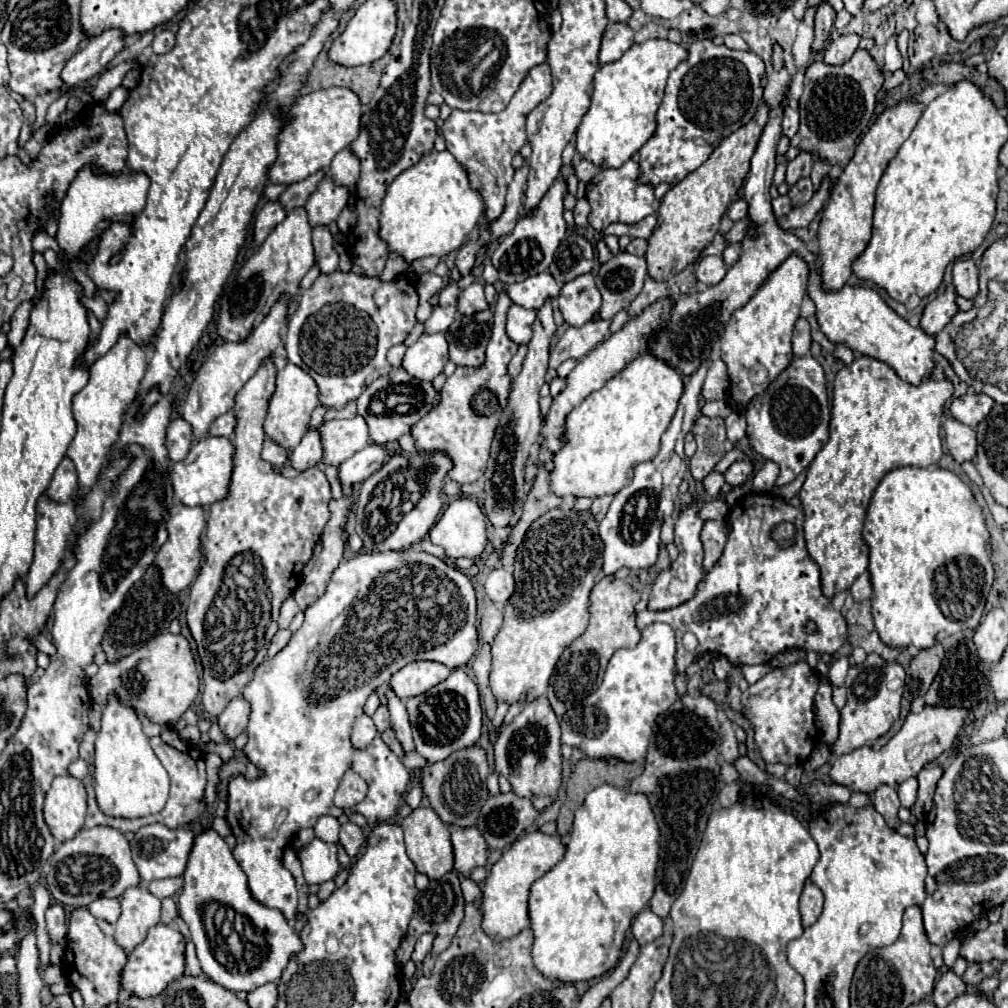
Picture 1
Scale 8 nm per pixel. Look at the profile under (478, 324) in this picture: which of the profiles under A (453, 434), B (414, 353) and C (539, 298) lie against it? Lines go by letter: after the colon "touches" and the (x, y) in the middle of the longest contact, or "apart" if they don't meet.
A: touches (486, 345)
B: touches (447, 345)
C: apart

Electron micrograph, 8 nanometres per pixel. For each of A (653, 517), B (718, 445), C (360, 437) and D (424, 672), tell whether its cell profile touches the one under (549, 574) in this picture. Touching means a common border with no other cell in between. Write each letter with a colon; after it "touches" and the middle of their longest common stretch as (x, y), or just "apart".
A: touches (603, 547)
B: apart
C: apart
D: apart

